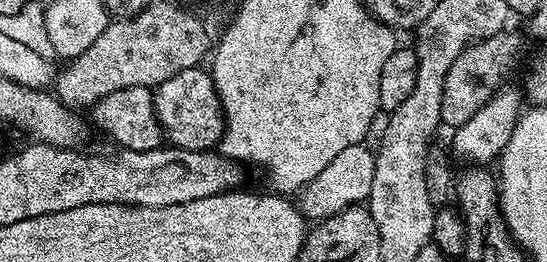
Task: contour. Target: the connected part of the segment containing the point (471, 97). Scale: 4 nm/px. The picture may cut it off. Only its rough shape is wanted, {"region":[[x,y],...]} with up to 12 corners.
{"region":[[511,33],[466,47],[444,81],[442,122],[464,125],[507,82]]}

